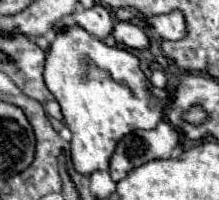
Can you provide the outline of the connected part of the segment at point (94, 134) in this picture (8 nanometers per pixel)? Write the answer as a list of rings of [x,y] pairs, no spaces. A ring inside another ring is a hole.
[[[69,25],[55,33],[45,53],[45,83],[59,101],[65,125],[73,133],[71,159],[83,175],[107,169],[115,145],[129,131],[157,127],[171,99],[165,89],[151,85],[135,55],[105,45],[79,25]]]

